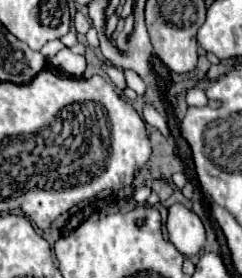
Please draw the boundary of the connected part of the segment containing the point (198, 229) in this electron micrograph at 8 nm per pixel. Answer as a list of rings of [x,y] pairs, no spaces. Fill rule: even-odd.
[[[176,203],[168,209],[166,229],[168,229],[168,239],[184,257],[194,257],[204,249],[206,233],[202,221],[198,219],[196,213],[186,209],[184,205]]]

